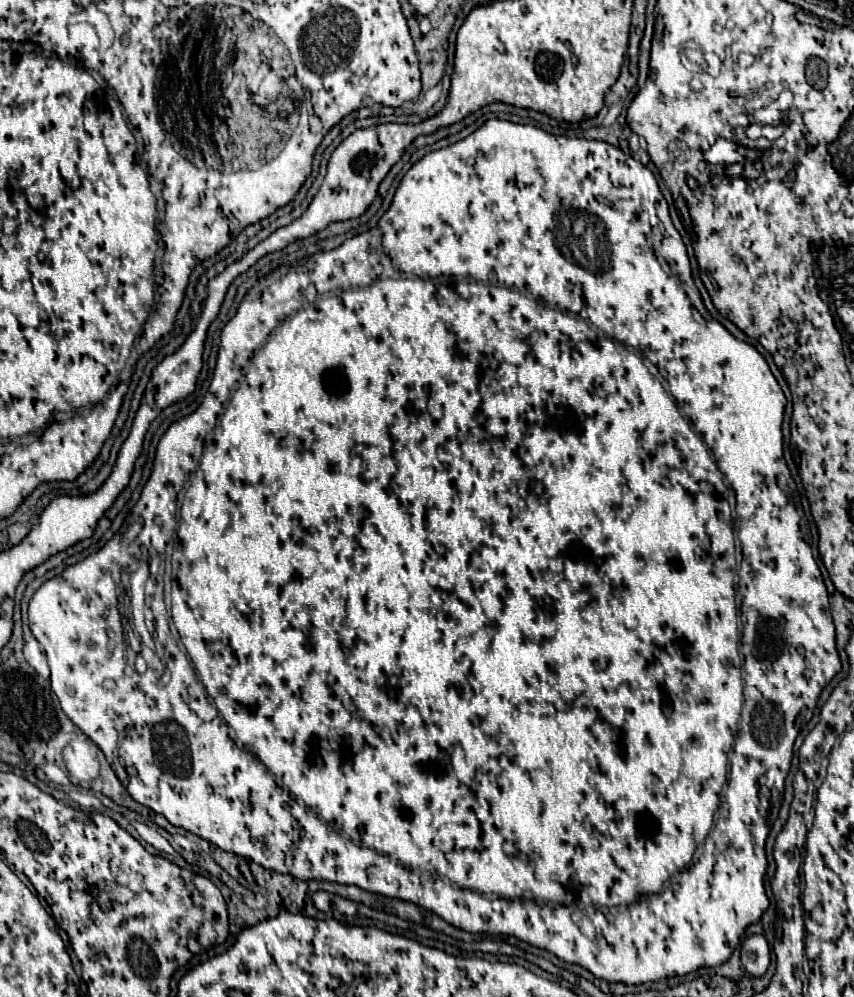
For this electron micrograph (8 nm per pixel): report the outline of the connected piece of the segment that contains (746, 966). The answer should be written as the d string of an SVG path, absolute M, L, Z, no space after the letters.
M749 936L741 948L743 970L749 976L763 976L769 968L769 946L765 936Z

